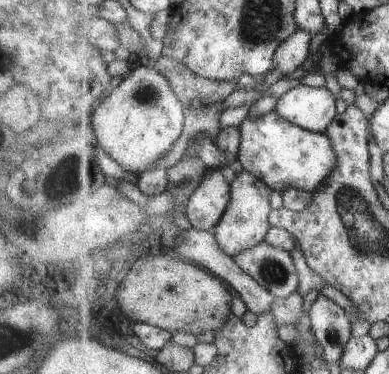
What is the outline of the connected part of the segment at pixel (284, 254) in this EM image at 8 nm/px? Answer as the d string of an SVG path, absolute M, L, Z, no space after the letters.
M264 241L233 257L250 276L276 297L288 298L300 290L298 268L290 251L284 248Z

